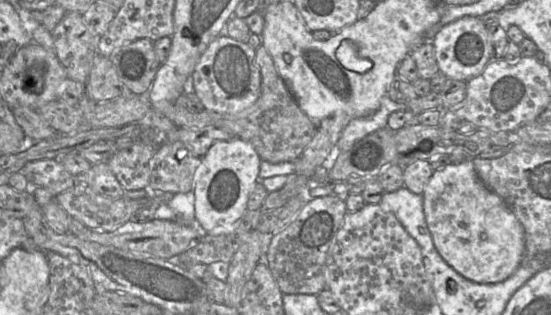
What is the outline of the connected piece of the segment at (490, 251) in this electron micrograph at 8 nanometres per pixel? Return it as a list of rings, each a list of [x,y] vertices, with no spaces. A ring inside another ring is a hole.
[[[472,159],[433,171],[422,196],[426,224],[436,250],[464,278],[479,284],[499,283],[523,263],[523,227],[506,203],[482,182]]]

